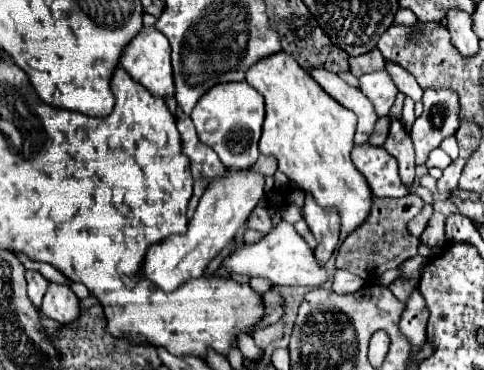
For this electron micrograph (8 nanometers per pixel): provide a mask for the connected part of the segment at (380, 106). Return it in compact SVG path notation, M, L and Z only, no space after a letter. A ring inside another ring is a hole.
M375 71L365 73L359 77L359 89L371 99L377 117L385 117L395 101L397 87L387 75L387 71Z

